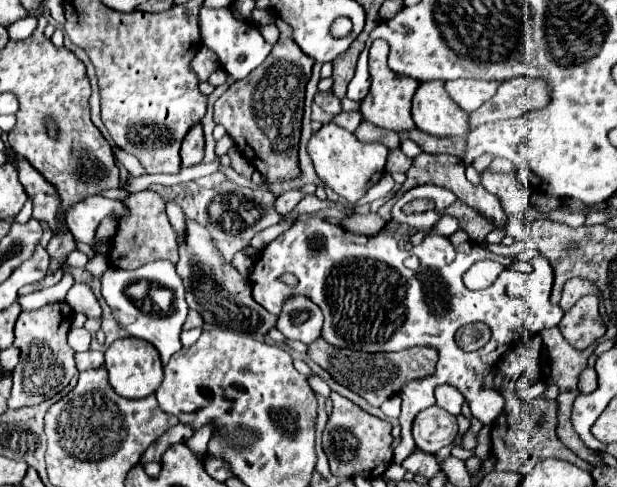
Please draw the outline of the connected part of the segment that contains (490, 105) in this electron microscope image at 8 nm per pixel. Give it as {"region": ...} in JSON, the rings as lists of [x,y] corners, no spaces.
{"region":[[[511,78],[499,84],[497,94],[471,112],[471,128],[503,118],[517,118],[533,110],[541,110],[551,102],[545,78]]]}

